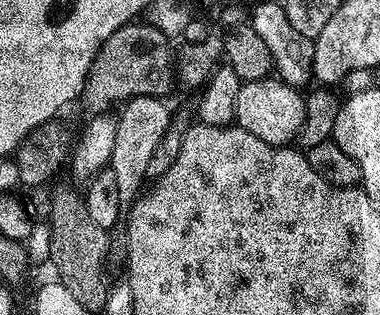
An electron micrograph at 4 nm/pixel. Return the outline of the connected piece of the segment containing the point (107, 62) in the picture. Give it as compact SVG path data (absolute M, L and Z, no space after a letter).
M131 23L120 27L120 31L116 31L109 37L109 39L102 45L102 50L98 55L92 67L86 76L86 82L82 88L81 100L86 101L86 105L91 109L91 114L102 115L115 105L121 106L127 99L140 97L161 97L163 99L169 98L169 93L174 89L176 84L176 49L172 46L172 39L168 35L164 35L164 31L154 28L153 25L146 23L138 25L139 23Z

